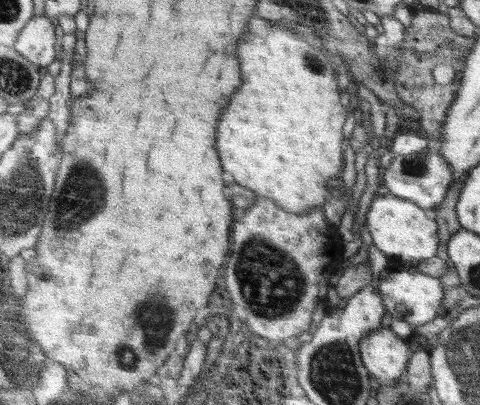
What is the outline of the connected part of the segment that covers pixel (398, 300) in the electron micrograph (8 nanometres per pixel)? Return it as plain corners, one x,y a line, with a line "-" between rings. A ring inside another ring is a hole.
391,257
379,280
388,313
414,327
430,322
436,316
446,292
438,278
428,276
416,268
416,262
402,262
397,257

